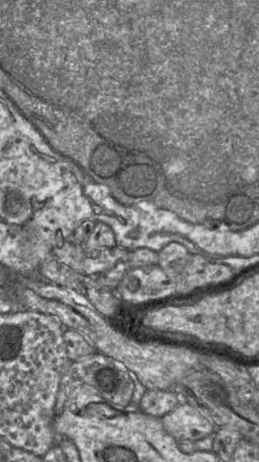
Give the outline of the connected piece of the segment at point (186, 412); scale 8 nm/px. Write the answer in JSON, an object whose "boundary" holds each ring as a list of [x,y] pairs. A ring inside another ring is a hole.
{"boundary":[[[189,403],[178,405],[173,411],[164,415],[161,421],[165,431],[178,442],[197,441],[213,435],[217,429],[209,419]]]}

